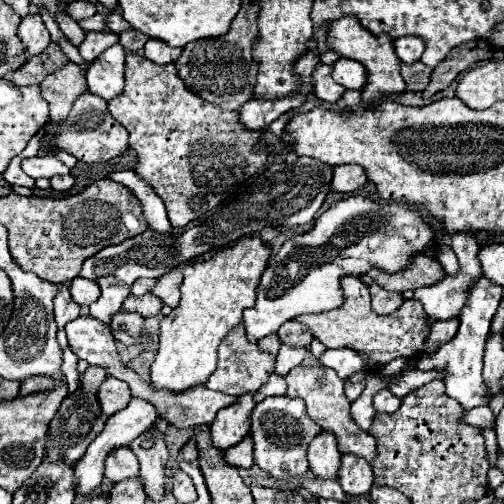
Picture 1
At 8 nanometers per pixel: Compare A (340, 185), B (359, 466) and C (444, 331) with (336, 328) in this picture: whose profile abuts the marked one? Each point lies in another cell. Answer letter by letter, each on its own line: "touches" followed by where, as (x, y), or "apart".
A: apart
B: apart
C: touches (425, 340)

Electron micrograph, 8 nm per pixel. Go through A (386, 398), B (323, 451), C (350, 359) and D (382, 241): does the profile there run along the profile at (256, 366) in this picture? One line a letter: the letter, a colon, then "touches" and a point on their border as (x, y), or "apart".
A: apart
B: apart
C: apart
D: touches (246, 334)

